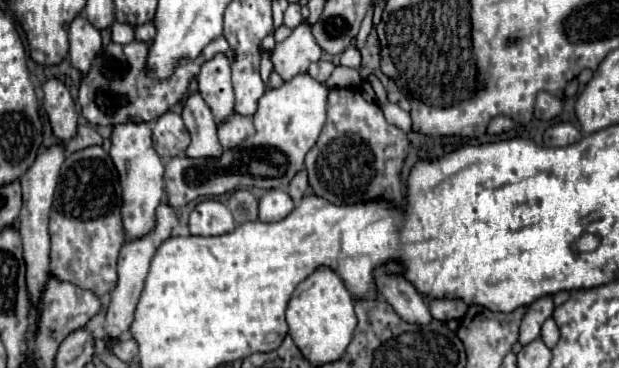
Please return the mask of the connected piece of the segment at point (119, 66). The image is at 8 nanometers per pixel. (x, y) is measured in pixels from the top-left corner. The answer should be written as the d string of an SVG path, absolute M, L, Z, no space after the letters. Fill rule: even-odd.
M219 36L201 52L201 56L197 60L181 62L169 80L159 82L159 80L153 80L145 72L147 50L149 50L149 44L137 42L137 40L133 40L125 46L111 42L95 56L95 62L91 62L91 70L83 76L81 86L79 86L79 104L81 104L83 118L87 118L91 124L97 124L97 126L115 126L115 124L121 124L127 120L137 120L137 122L153 120L153 118L161 116L163 112L171 110L177 102L181 102L185 98L191 78L195 78L199 74L199 66L205 60L213 58L219 52L233 58L231 46L227 44L227 40L223 36Z

